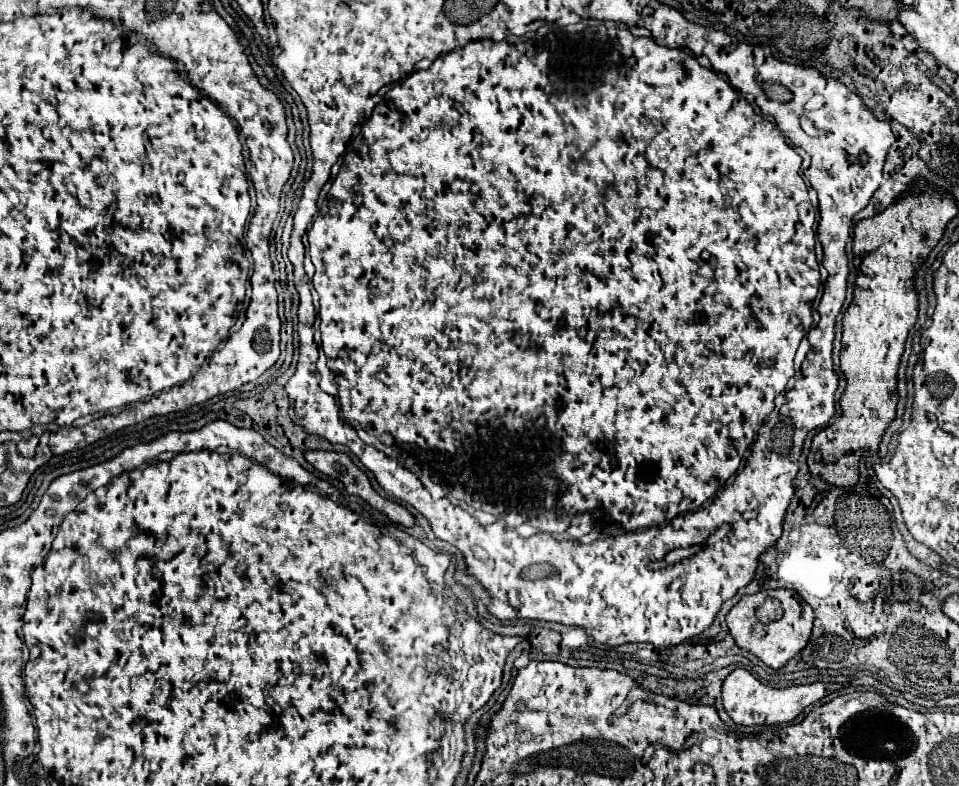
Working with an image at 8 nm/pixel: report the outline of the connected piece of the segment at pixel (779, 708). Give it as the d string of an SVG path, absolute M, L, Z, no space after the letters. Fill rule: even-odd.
M735 669L725 681L723 681L723 707L727 715L737 725L779 725L785 721L793 721L805 707L817 703L823 699L823 683L811 683L811 685L797 685L787 689L773 689L757 681L749 671Z

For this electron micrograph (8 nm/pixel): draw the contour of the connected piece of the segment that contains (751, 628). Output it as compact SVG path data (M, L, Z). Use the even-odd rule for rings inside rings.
M777 589L777 591L759 591L755 595L745 595L729 613L727 613L727 627L729 633L733 635L737 647L741 647L743 651L753 653L755 657L759 657L765 665L769 665L771 669L781 669L789 659L797 657L803 647L809 643L811 637L811 629L813 629L813 609L809 607L809 603L805 603L797 591L793 589ZM765 597L777 597L783 603L785 615L775 621L775 623L761 623L755 617L755 609L765 601Z

